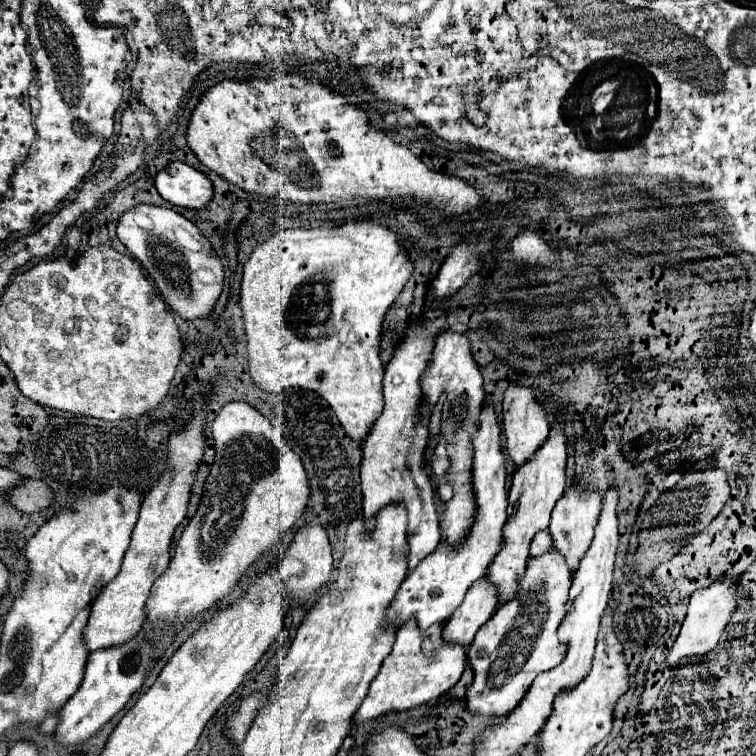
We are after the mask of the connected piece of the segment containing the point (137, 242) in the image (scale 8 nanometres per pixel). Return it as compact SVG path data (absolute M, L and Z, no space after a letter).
M137 205L117 221L119 241L133 253L155 281L167 305L183 319L207 317L223 291L223 265L213 253L207 237L173 209L161 205Z

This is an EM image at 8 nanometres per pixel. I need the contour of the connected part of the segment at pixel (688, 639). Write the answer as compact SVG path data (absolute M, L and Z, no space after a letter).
M731 579L731 581L715 581L709 587L697 589L691 595L691 603L689 603L689 611L685 617L685 623L681 627L681 633L667 657L667 663L677 663L679 659L687 657L687 655L705 655L709 651L713 651L721 639L723 629L727 627L731 615L735 613L737 605L739 605L741 593L739 593L739 581Z

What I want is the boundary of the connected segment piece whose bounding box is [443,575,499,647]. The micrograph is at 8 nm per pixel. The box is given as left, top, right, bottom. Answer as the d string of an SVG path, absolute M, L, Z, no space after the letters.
M487 575L475 581L475 585L471 585L471 589L467 591L467 597L459 605L459 609L445 623L443 631L445 641L469 647L477 629L493 617L499 605L497 593L499 591L495 589L495 585L489 581Z

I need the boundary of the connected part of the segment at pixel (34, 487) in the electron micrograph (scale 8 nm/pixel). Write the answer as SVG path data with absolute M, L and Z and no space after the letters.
M23 479L11 491L7 491L7 501L23 513L43 511L53 501L53 491L39 479Z

